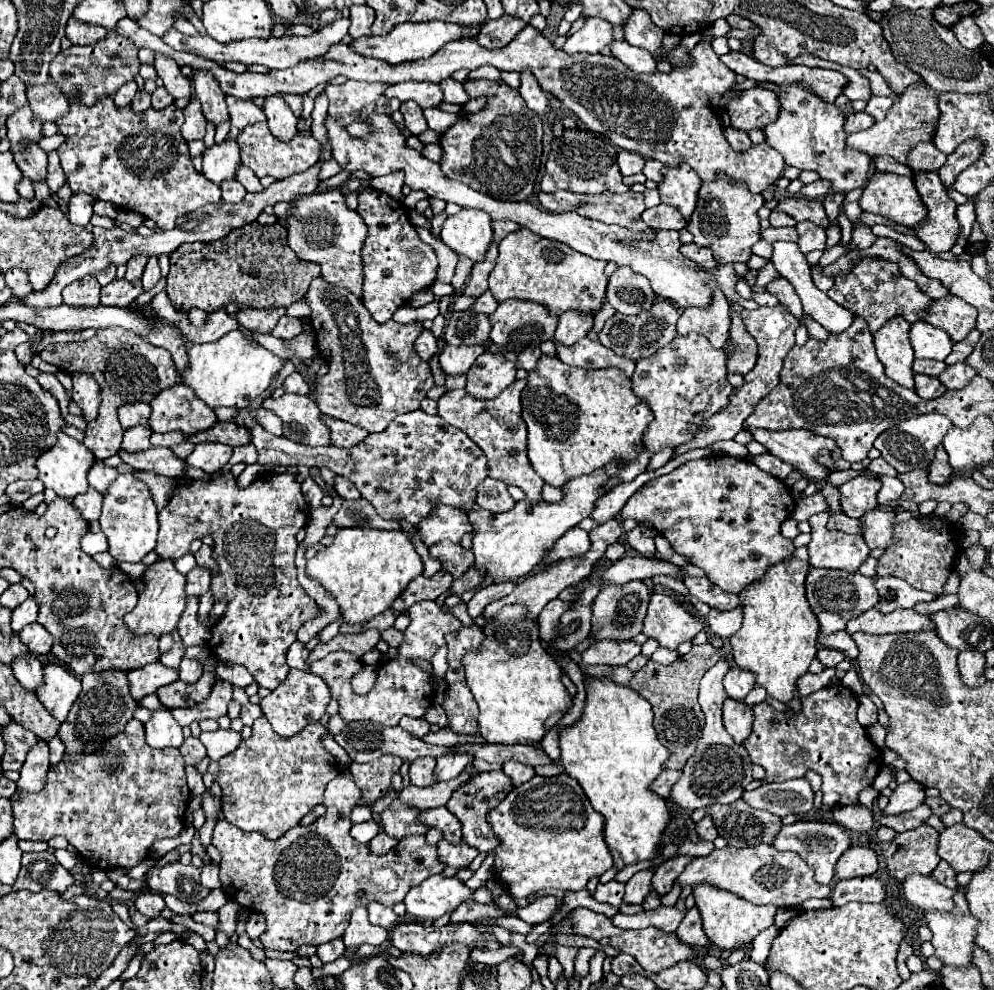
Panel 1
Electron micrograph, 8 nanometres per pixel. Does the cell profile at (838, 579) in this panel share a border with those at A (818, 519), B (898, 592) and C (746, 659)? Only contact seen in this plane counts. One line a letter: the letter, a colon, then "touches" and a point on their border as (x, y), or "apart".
A: touches (833, 568)
B: touches (877, 591)
C: touches (808, 601)

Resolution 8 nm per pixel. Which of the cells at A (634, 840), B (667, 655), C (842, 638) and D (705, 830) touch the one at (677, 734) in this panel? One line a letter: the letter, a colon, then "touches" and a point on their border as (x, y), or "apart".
A: touches (652, 722)
B: touches (663, 664)
C: apart
D: apart

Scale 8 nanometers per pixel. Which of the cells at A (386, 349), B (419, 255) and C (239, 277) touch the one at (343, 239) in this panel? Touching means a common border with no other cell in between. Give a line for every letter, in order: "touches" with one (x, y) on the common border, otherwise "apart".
A: touches (341, 287)
B: touches (361, 250)
C: touches (296, 253)

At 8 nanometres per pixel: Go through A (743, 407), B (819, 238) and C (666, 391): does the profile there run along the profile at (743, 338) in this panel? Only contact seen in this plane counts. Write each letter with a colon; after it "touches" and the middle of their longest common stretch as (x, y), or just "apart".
A: touches (754, 340)
B: apart
C: touches (726, 363)

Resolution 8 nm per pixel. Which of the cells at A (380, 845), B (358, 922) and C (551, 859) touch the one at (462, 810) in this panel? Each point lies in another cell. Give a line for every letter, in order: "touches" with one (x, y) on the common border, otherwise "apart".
A: apart
B: apart
C: touches (489, 822)

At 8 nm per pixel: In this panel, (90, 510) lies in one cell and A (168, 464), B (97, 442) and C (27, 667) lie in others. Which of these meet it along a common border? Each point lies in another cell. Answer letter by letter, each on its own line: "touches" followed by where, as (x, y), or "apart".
A: apart
B: apart
C: apart

